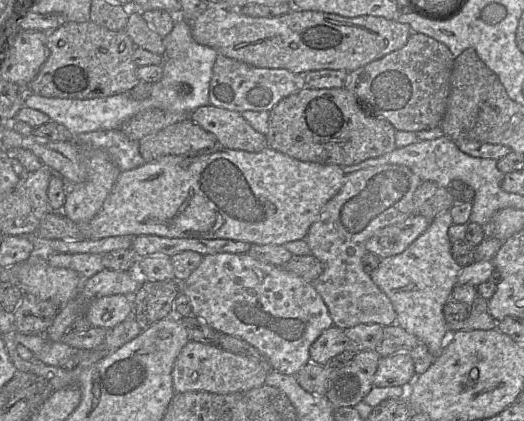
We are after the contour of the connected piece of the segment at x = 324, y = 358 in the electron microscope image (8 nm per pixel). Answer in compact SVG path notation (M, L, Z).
M333 326L324 330L310 346L310 361L327 365L330 359L345 350L354 351L354 344L344 329Z

